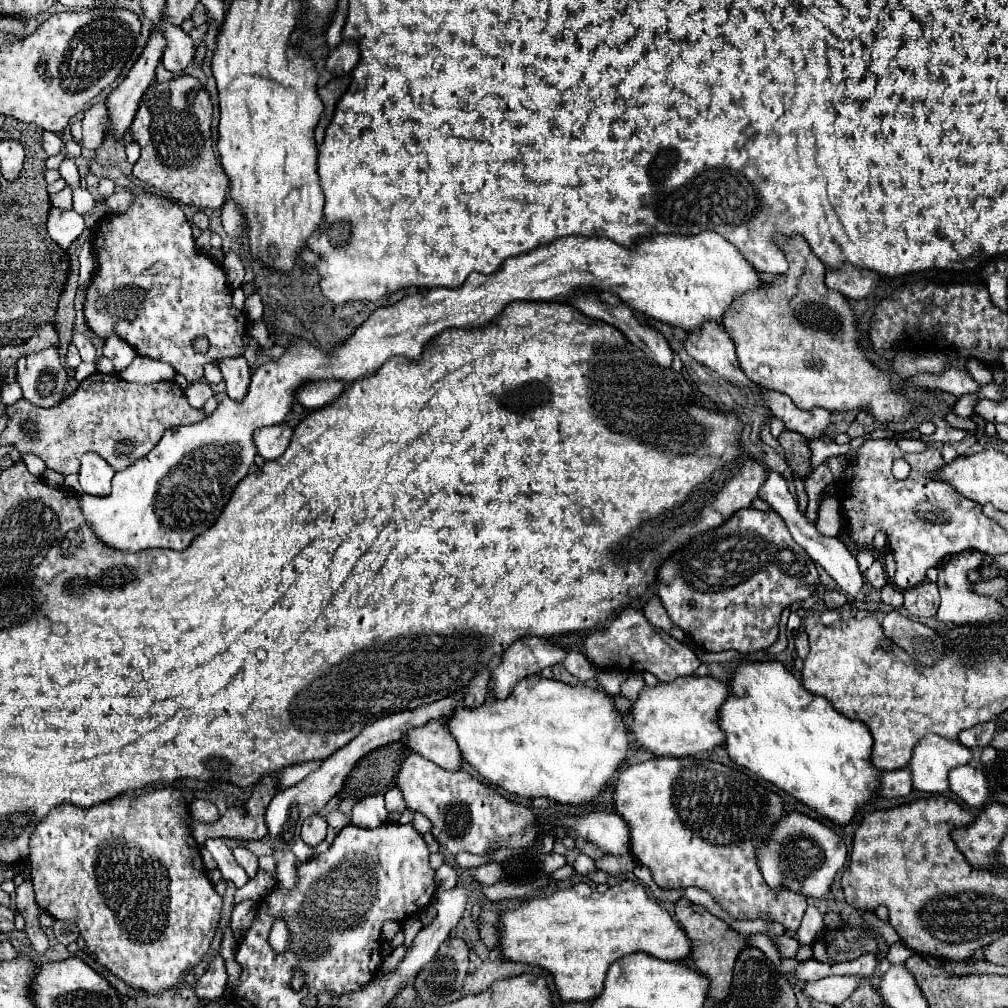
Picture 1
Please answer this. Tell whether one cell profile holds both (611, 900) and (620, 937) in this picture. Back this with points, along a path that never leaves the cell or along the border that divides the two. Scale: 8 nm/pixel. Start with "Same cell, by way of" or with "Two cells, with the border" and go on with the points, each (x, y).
Same cell, by way of (627, 931)

